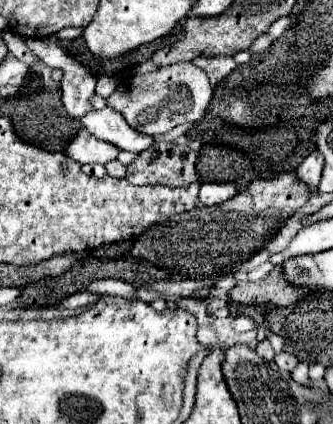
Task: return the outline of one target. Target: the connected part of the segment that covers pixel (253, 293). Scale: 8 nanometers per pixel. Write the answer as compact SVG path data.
M275 266L267 278L259 282L239 282L231 292L229 300L239 304L277 304L277 306L291 306L307 290L293 288L283 280L281 266Z

